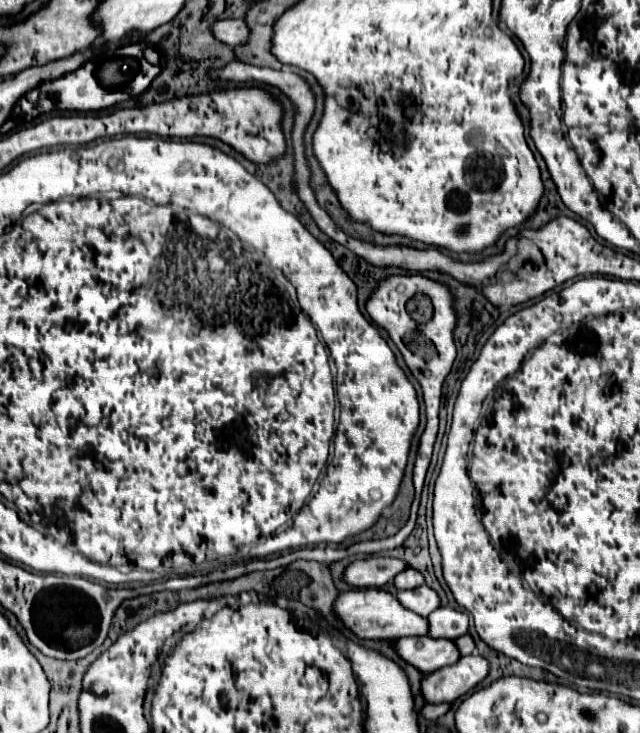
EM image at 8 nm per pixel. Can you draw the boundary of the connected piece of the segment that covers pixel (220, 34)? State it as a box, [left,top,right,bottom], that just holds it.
[212,19,248,47]

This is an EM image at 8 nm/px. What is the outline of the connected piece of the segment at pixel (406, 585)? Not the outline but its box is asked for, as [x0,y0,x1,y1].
[394,567,424,589]

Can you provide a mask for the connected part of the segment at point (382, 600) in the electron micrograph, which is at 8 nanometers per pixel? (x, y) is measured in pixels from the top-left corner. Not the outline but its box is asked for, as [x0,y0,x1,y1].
[334,589,428,639]

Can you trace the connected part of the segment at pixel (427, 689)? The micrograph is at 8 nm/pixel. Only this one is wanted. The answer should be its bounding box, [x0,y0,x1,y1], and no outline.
[422,655,490,703]

